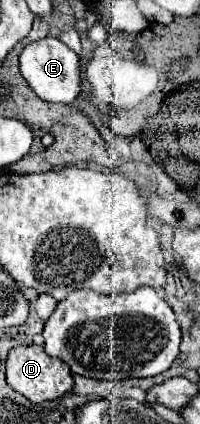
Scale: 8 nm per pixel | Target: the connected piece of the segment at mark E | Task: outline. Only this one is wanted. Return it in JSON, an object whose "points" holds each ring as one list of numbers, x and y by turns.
{"points":[[45,37,29,43,19,59,19,67,29,87,49,103,73,103,79,95,79,57,57,37]]}

